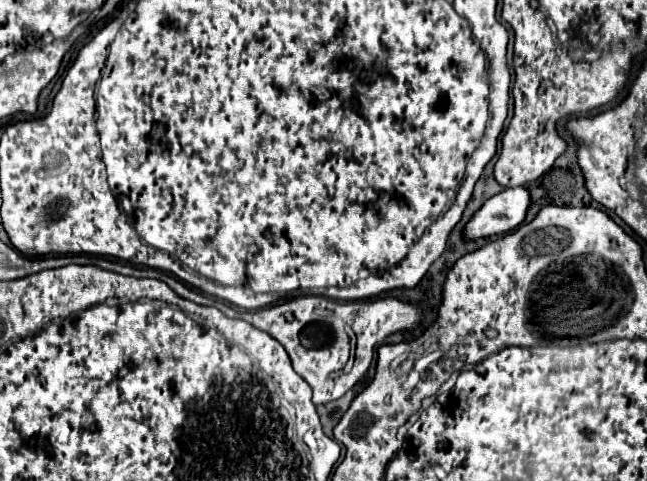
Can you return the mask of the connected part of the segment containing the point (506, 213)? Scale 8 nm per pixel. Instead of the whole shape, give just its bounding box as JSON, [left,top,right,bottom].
[465,187,531,239]

